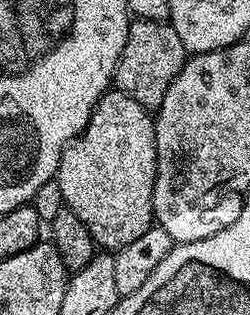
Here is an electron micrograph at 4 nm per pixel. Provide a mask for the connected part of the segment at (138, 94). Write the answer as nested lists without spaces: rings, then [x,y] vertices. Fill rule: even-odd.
[[[135,18],[127,33],[125,48],[121,48],[121,56],[117,60],[114,89],[133,96],[133,100],[137,100],[137,104],[145,109],[158,111],[161,100],[165,100],[165,92],[169,92],[169,84],[173,84],[177,72],[181,72],[188,57],[186,48],[181,44],[181,36],[177,36],[170,21]]]

